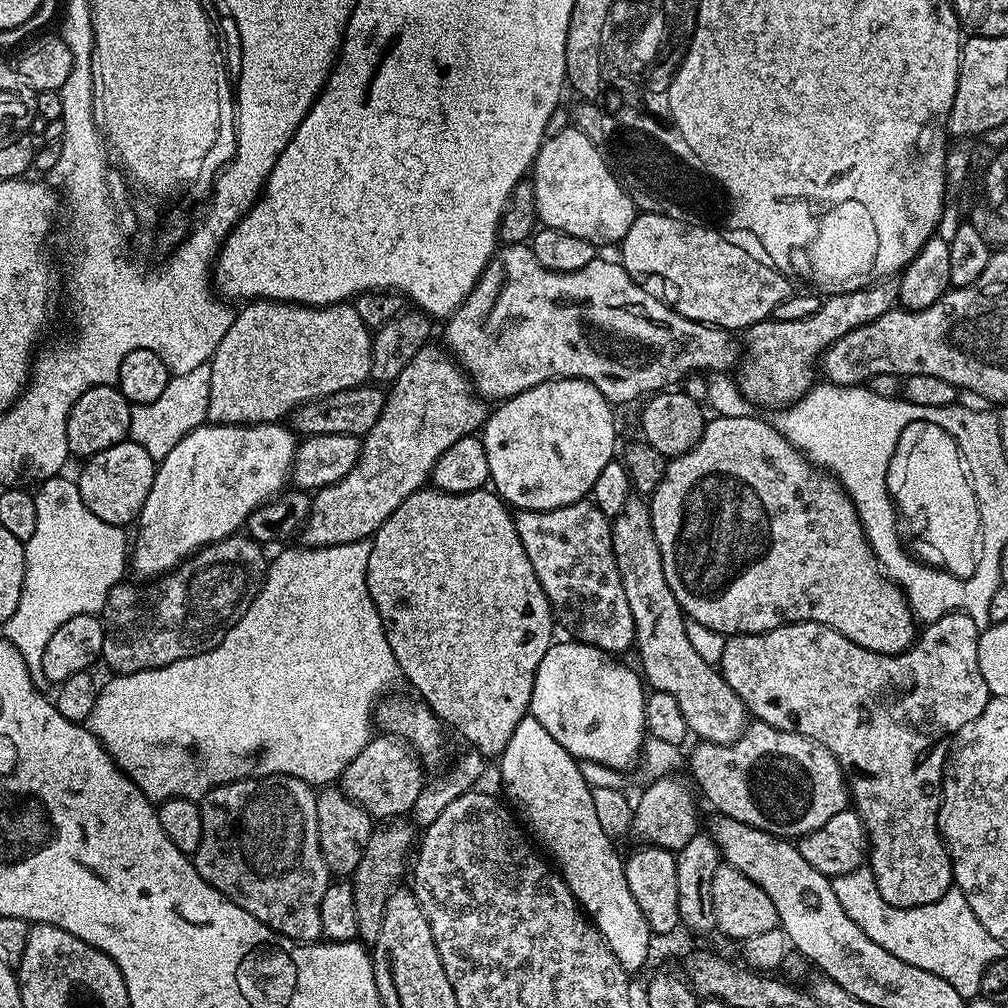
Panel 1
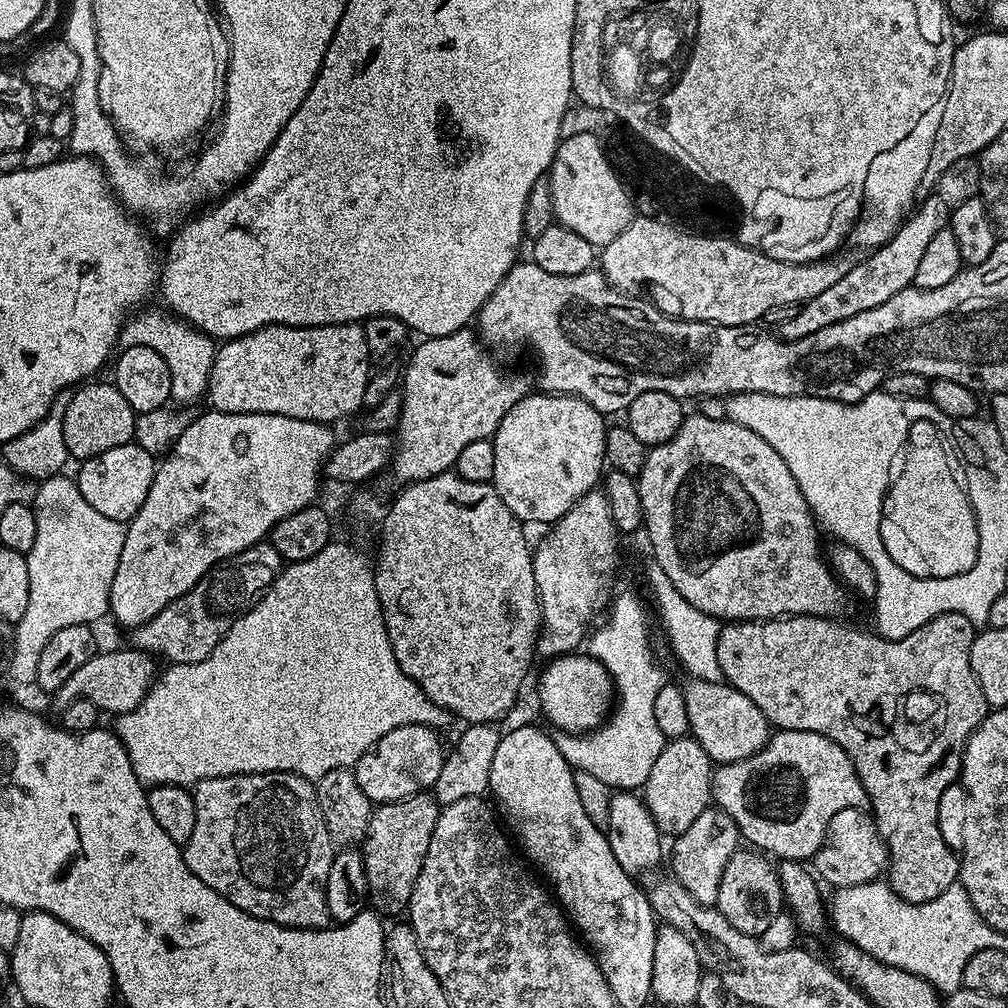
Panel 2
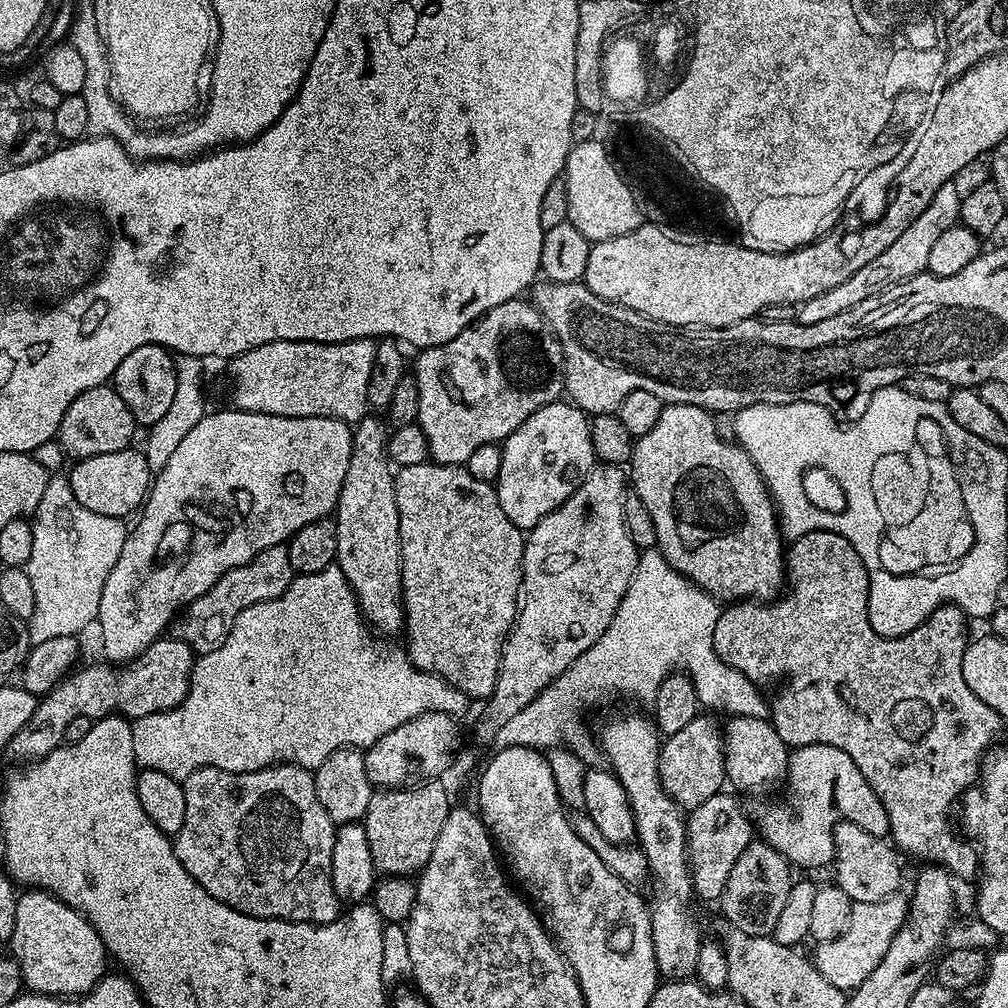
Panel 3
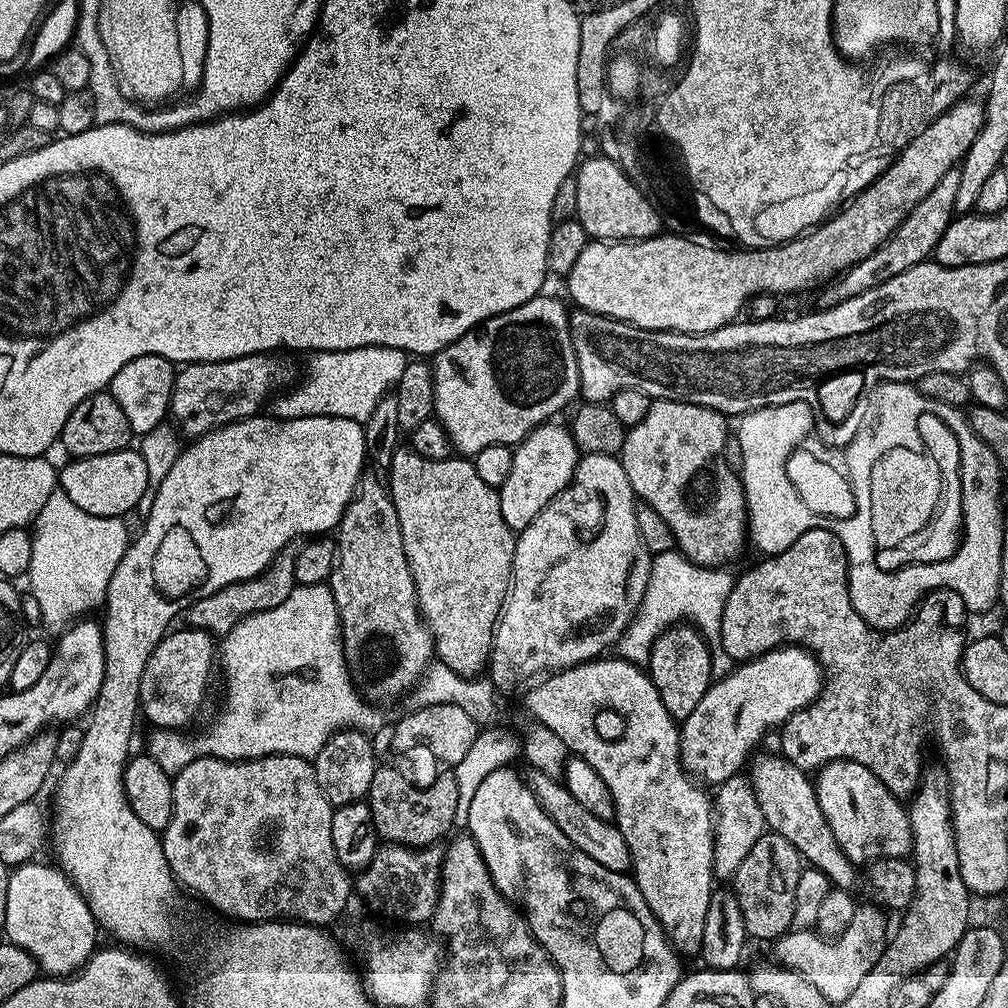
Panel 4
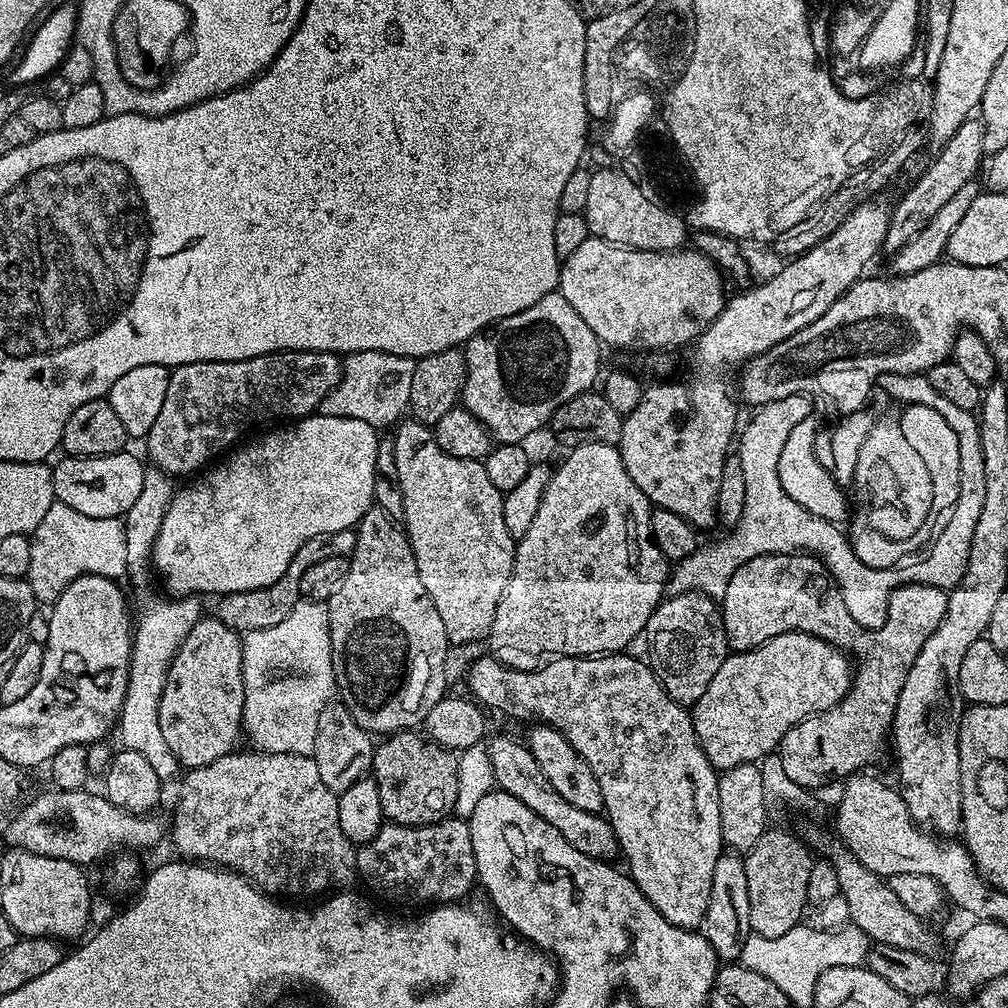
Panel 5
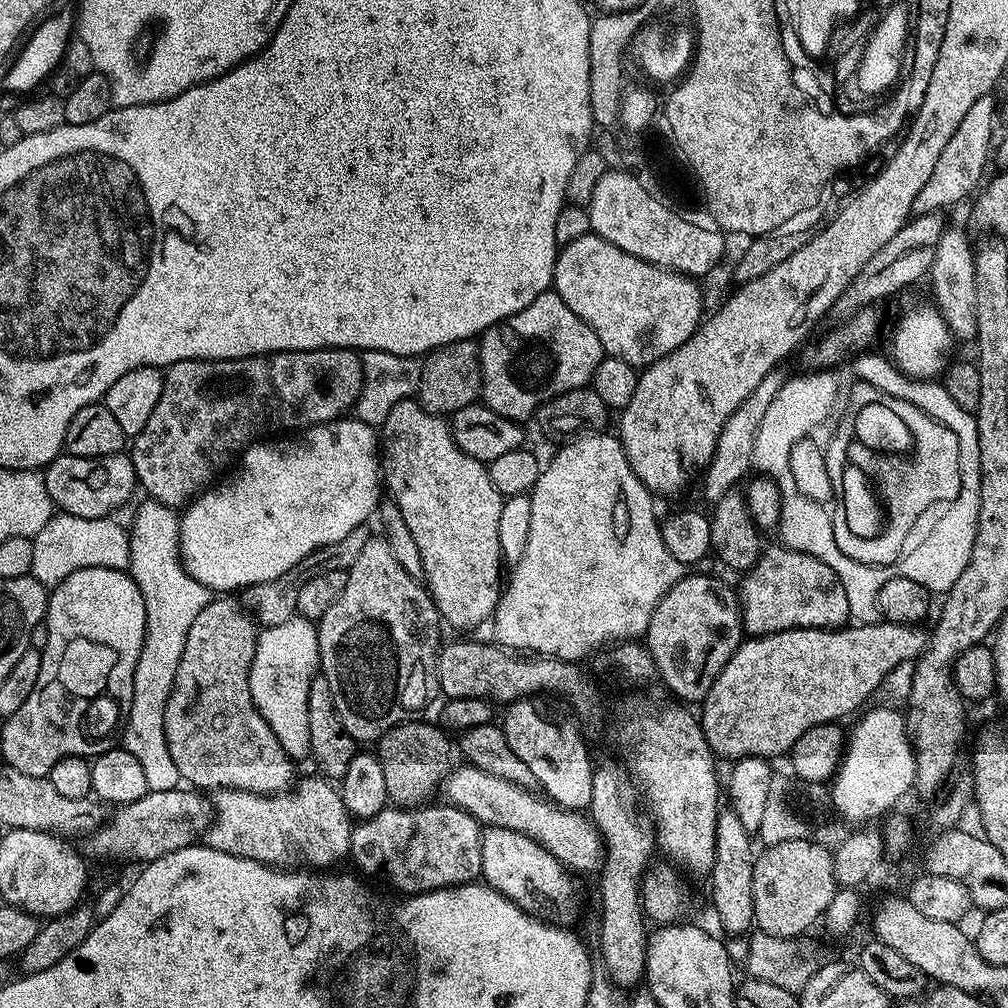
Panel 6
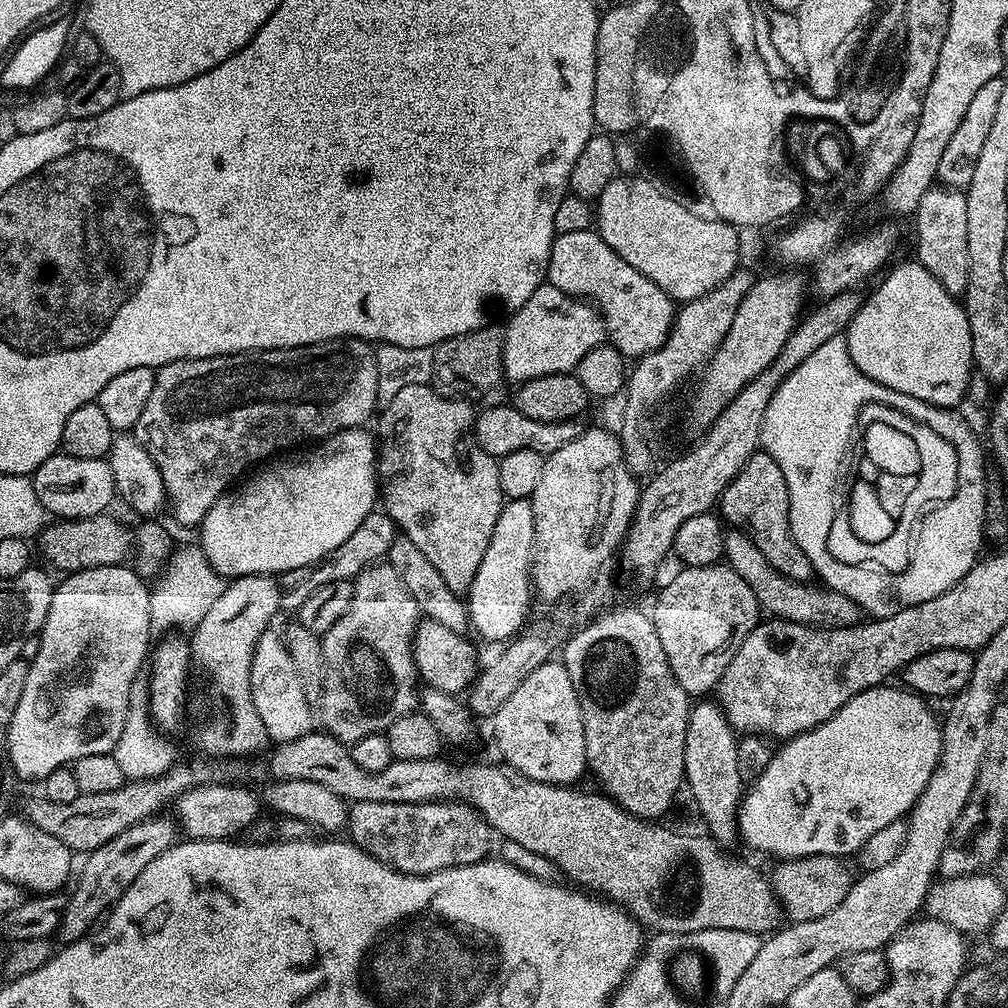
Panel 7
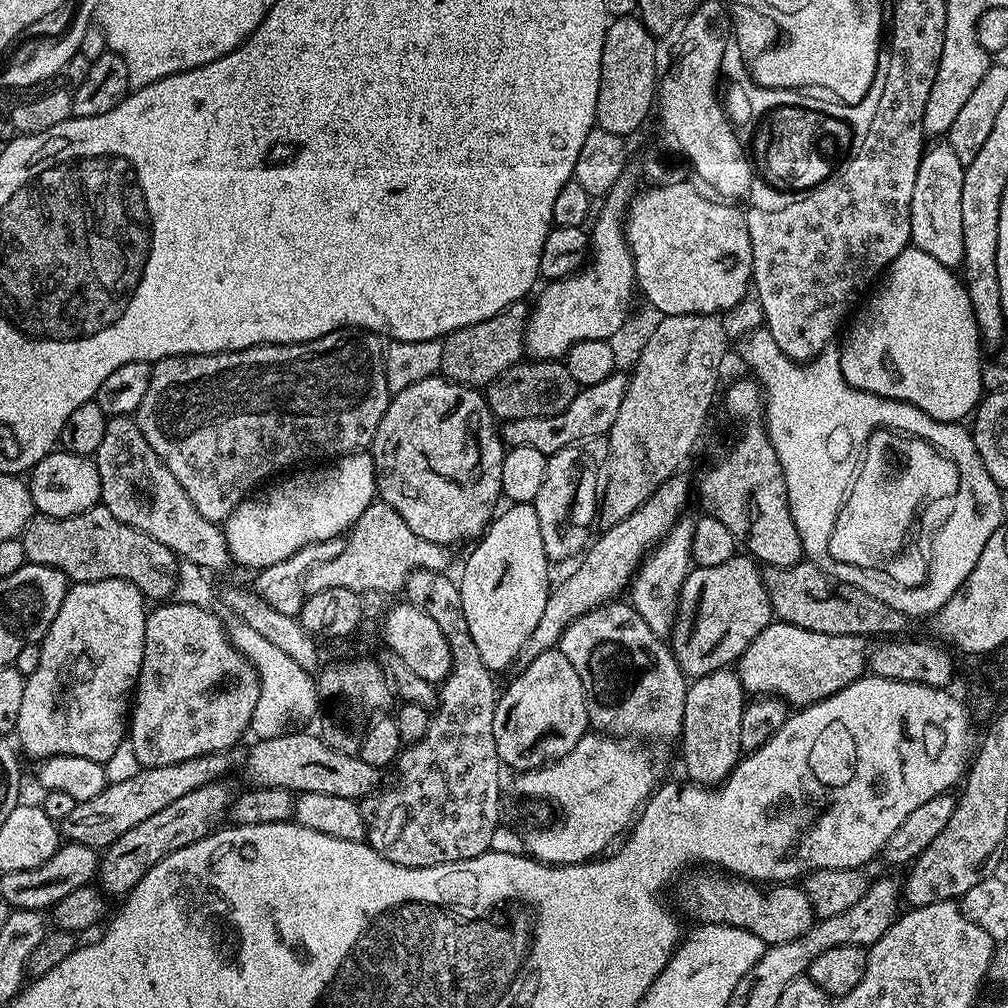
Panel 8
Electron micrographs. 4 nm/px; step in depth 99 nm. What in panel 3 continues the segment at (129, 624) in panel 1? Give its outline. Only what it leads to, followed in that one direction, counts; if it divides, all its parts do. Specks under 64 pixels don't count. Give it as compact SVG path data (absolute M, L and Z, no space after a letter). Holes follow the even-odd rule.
M287 543L275 544L262 550L250 562L234 566L234 570L226 570L226 574L222 574L222 578L218 578L218 582L214 582L214 586L206 590L206 594L194 598L194 602L190 602L188 607L179 613L174 624L175 639L186 642L186 646L190 646L196 654L218 650L226 634L230 634L234 618L238 618L238 614L242 614L246 606L278 598L288 589L292 579L294 573L290 566Z

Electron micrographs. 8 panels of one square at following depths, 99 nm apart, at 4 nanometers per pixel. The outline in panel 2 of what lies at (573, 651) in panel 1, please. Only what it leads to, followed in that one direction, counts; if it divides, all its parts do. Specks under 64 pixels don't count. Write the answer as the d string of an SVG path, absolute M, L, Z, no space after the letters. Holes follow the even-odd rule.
M569 654L555 656L544 665L544 673L540 676L540 708L544 711L545 718L553 724L553 729L583 734L599 728L608 719L614 707L614 685L611 674L606 670L606 666L602 666L602 662L587 654Z

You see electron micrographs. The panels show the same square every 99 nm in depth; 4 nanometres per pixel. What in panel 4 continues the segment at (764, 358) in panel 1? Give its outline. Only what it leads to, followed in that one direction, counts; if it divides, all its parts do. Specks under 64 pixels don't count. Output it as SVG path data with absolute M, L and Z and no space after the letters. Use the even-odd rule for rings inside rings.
M959 167L951 168L943 176L942 182L938 182L938 186L934 186L934 190L930 190L930 194L926 194L926 198L922 198L922 202L918 202L918 206L914 206L910 214L906 214L902 226L898 226L898 230L894 230L890 238L882 242L878 250L874 250L874 254L870 254L823 287L825 289L817 298L815 307L821 309L838 306L866 290L874 290L874 286L882 286L882 282L890 282L890 278L898 278L898 274L902 274L902 270L910 270L910 266L925 263L935 253L938 238L946 234L946 226L950 226L950 222L957 215L954 201L958 199L959 181Z

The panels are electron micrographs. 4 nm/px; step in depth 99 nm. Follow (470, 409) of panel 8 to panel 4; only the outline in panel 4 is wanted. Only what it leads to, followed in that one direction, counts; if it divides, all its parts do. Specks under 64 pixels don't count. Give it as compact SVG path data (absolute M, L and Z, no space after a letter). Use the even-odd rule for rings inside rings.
M410 446L396 449L386 470L386 485L401 527L402 544L417 590L417 605L433 638L435 659L456 674L479 677L489 667L497 621L512 583L516 549L514 529L502 518L500 493L486 486L475 463L468 458L431 460Z

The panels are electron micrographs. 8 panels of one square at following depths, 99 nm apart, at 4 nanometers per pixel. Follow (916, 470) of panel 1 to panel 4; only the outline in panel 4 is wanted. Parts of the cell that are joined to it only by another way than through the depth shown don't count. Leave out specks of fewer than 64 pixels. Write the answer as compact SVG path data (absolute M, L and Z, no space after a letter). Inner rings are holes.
M918 440L916 448L906 446L902 450L908 450L908 452L924 450L930 456L930 468L934 464L936 478L938 478L938 488L936 488L936 498L934 498L934 504L930 508L926 520L914 532L910 532L908 536L904 536L902 540L898 540L896 544L890 544L890 546L880 544L878 540L876 540L876 546L872 544L872 562L874 562L874 566L886 578L900 578L900 574L908 572L910 568L938 566L938 564L956 560L958 554L960 554L960 550L962 550L962 546L966 544L966 530L970 530L968 522L966 522L966 510L964 510L964 490L962 490L962 482L964 480L962 480L962 470L956 472L956 500L948 500L948 484L944 484L944 468L940 468L940 463L937 463L932 452L928 452L920 444L920 440Z

